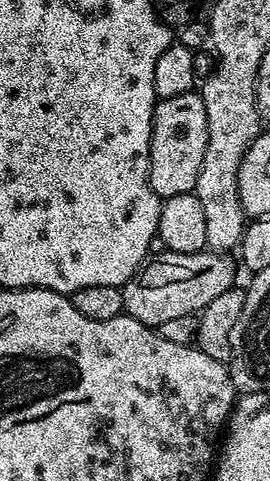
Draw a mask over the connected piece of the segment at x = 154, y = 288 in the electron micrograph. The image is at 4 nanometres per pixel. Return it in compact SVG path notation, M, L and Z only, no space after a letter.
M207 248L198 251L196 254L175 254L160 252L156 259L145 261L143 267L136 271L136 276L124 283L124 313L136 318L142 324L159 328L166 324L166 320L174 320L177 316L187 314L199 315L200 311L210 304L210 300L215 300L217 296L222 296L222 292L233 289L236 278L236 270L232 267L232 262L227 253L213 252Z

